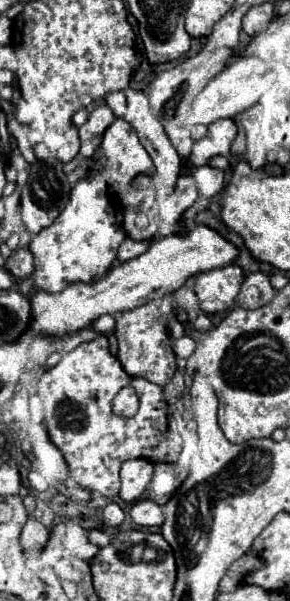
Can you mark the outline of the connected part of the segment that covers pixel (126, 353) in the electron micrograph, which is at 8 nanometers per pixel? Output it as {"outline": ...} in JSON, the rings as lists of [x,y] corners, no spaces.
{"outline":[[[149,302],[149,304],[137,306],[135,310],[123,312],[115,320],[113,334],[115,334],[117,344],[119,344],[117,360],[121,362],[125,374],[129,378],[145,378],[145,380],[155,382],[159,386],[165,386],[173,378],[173,372],[177,368],[177,364],[175,364],[177,354],[173,350],[173,340],[171,340],[171,334],[169,334],[169,326],[161,318],[161,312],[159,312],[157,304]]]}

